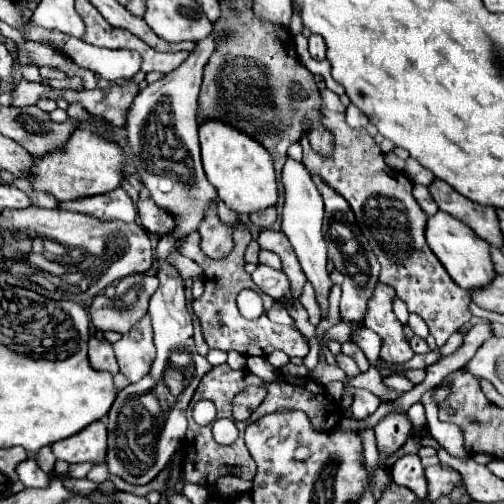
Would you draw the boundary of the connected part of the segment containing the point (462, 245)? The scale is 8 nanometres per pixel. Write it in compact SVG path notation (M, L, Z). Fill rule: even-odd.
M438 211L434 217L428 219L426 223L426 241L432 253L440 259L448 275L462 287L462 289L476 289L486 283L496 275L494 265L490 259L490 245L480 239L468 225L462 221L454 219L452 215L446 215L444 211Z

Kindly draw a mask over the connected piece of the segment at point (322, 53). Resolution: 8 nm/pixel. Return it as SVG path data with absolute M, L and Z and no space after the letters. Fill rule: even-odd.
M310 35L308 43L310 43L310 57L316 59L316 61L324 61L324 59L326 59L326 45L324 45L324 39L322 39L320 35Z

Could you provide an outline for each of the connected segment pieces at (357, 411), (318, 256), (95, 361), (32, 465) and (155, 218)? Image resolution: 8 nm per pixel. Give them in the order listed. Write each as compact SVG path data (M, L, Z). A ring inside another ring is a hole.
M354 389L352 395L354 395L354 403L352 403L350 409L352 409L352 415L356 419L366 419L380 405L380 399L376 395L372 395L370 391L366 391L366 389Z
M288 157L286 163L284 163L284 169L282 169L282 185L284 185L284 211L282 211L282 231L286 233L286 237L290 239L294 251L296 251L296 257L308 277L308 281L314 285L316 289L316 299L318 299L318 305L322 309L322 317L326 315L326 309L328 309L328 293L330 293L330 287L332 287L332 281L326 273L326 243L324 243L324 237L322 237L322 219L324 219L324 203L322 203L322 197L308 173L308 169Z
M92 337L88 341L88 359L90 359L92 369L96 369L96 371L108 371L110 375L118 373L118 363L116 363L110 343L104 343L104 341L98 341L96 337Z
M34 459L30 461L24 461L24 463L18 463L16 465L16 473L20 477L20 481L26 485L26 487L46 487L46 483L50 481L50 475L46 475L38 463Z
M142 189L140 191L140 199L138 199L138 215L140 215L140 223L146 227L146 231L150 233L158 233L164 235L168 231L174 229L174 221L172 215L168 215L166 211L158 209L152 199L148 197L148 191Z

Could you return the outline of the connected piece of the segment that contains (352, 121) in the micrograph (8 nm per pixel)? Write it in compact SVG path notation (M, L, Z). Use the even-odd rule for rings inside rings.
M348 105L348 109L346 109L346 123L350 127L366 127L368 125L368 117L362 111L358 111L354 105Z

